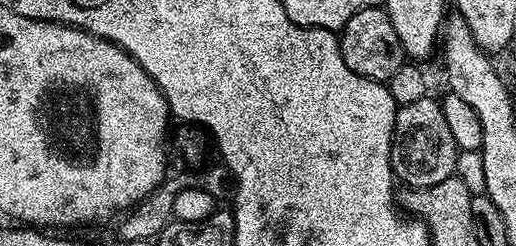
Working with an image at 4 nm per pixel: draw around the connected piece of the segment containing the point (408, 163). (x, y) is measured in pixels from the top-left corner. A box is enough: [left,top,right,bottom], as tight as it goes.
[392,95,458,189]

